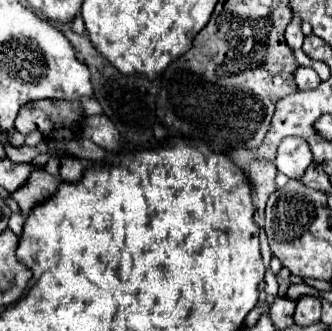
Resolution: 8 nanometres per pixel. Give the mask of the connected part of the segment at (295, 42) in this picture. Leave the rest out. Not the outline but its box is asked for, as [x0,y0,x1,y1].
[284,16,304,50]

